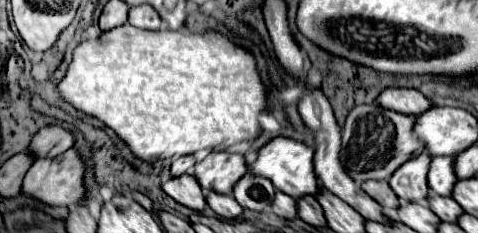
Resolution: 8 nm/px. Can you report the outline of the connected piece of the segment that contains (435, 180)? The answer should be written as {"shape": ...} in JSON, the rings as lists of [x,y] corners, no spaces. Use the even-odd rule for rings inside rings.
{"shape":[[[434,157],[428,171],[428,187],[438,195],[450,195],[458,177],[454,175],[452,157]]]}

